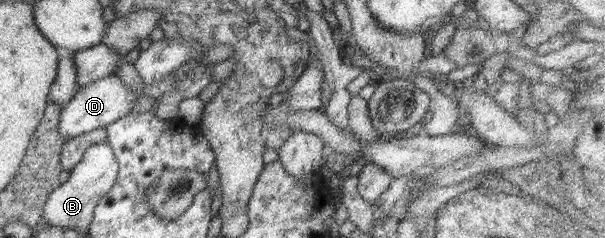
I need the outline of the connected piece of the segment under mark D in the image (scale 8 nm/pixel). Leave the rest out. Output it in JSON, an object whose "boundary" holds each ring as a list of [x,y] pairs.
{"boundary":[[[115,73],[87,86],[81,86],[78,90],[78,93],[61,111],[59,134],[63,137],[75,138],[105,128],[121,119],[121,117],[131,114],[135,100],[143,97],[139,94],[139,89],[125,87],[120,77]]]}

